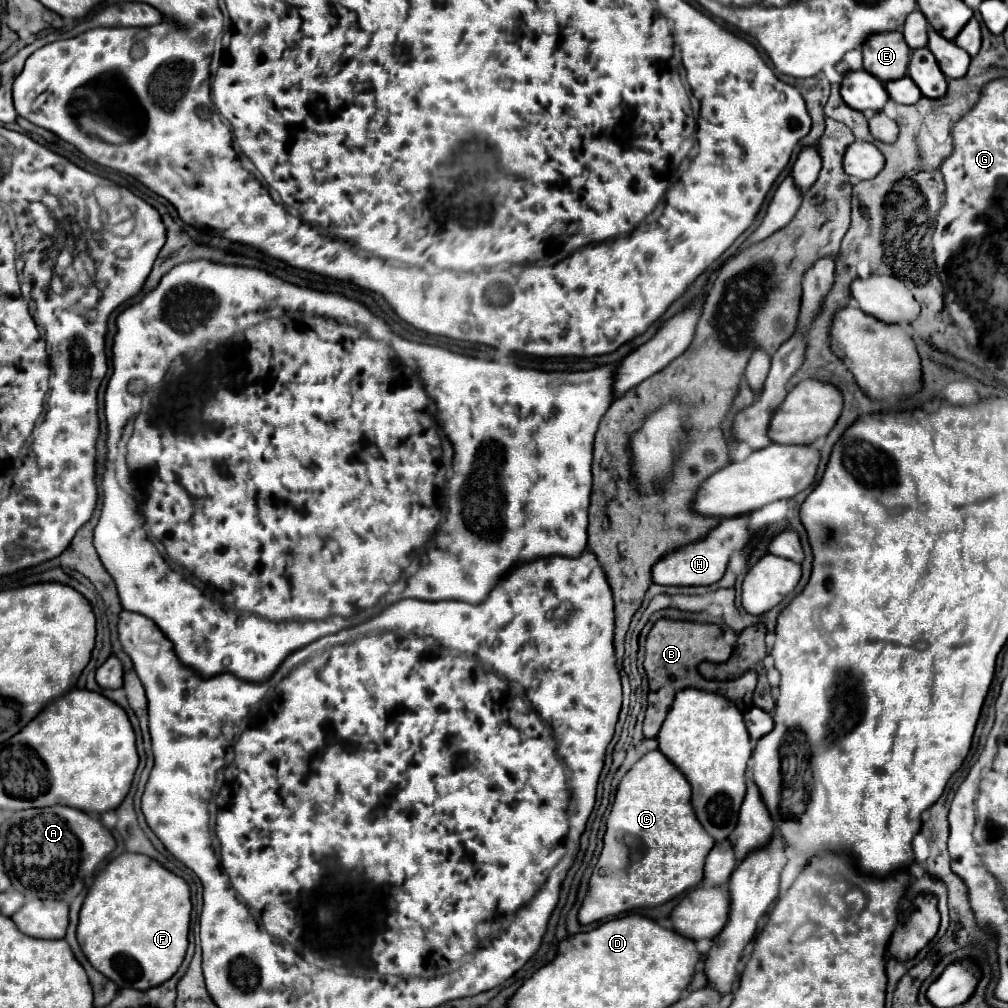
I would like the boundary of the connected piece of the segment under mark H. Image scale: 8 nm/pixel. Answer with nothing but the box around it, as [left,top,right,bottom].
[652,516,750,586]

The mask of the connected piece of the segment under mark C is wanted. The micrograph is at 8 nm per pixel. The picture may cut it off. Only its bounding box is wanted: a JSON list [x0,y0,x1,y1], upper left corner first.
[578,750,714,924]

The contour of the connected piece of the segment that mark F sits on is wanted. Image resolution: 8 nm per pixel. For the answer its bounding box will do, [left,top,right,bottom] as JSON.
[78,852,190,990]

